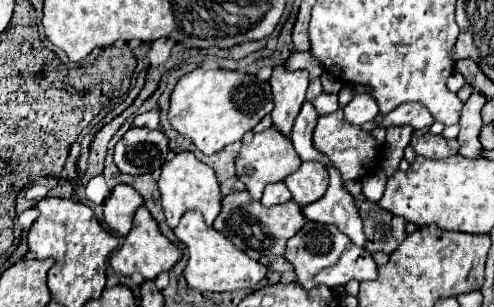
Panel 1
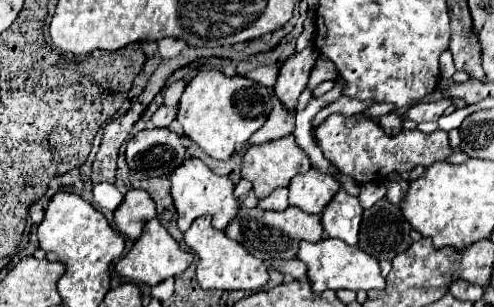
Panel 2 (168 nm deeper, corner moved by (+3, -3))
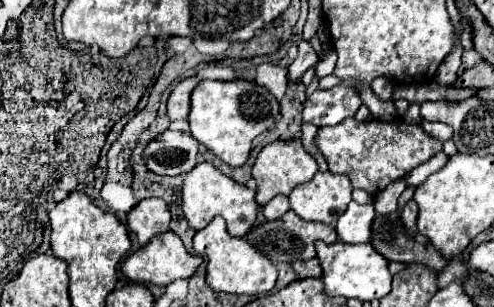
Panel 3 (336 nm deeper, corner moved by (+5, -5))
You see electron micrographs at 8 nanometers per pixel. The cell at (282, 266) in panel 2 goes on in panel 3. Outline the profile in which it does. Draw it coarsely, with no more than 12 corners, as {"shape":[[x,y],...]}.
{"shape":[[314,258],[294,262],[298,278],[318,278],[320,264]]}

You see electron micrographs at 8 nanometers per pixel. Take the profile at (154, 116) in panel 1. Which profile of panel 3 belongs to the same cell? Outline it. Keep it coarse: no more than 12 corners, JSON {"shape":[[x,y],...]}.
{"shape":[[186,78],[172,90],[166,112],[170,122],[184,120],[198,78]]}

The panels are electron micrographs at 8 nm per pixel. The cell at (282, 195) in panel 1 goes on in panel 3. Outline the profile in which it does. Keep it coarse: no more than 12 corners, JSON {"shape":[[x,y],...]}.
{"shape":[[274,196],[262,214],[278,220],[290,210],[288,196]]}

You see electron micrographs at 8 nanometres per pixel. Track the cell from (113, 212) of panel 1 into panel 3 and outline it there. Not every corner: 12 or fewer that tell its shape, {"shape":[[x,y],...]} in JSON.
{"shape":[[144,198],[128,214],[140,246],[166,232],[168,204]]}

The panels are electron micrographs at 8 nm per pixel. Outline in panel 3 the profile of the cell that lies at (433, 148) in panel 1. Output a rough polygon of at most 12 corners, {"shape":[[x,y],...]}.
{"shape":[[404,120],[320,128],[332,174],[372,196],[442,150]]}

